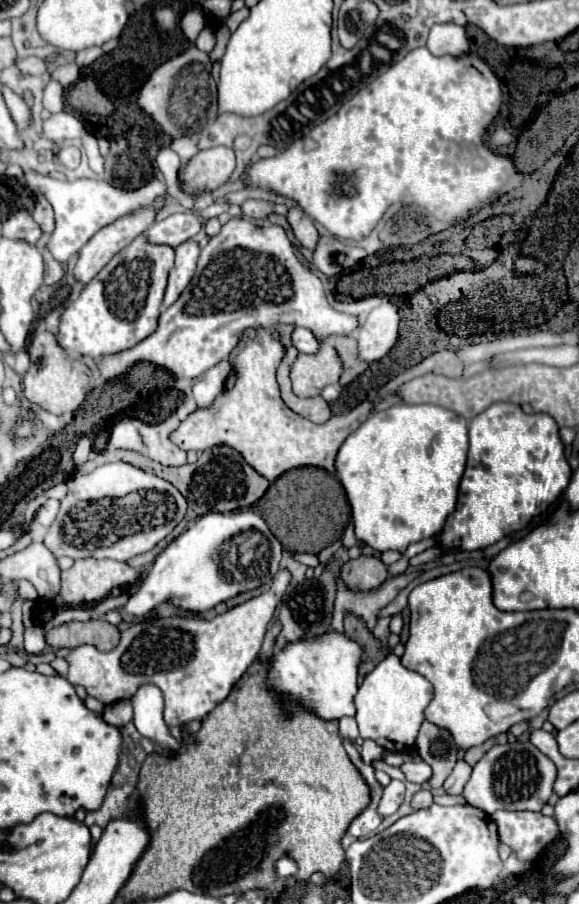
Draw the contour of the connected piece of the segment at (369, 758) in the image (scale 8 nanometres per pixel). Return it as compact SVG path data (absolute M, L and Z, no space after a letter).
M366 739L366 741L362 743L362 747L360 747L360 757L362 757L362 761L364 761L366 765L382 763L382 761L384 761L384 755L386 755L386 751L384 751L378 743L374 743L374 741L370 741L370 739Z

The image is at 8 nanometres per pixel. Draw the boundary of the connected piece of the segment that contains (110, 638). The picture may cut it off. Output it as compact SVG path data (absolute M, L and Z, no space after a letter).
M104 619L68 623L46 633L46 643L52 649L74 649L80 645L94 645L98 651L112 651L120 641L120 629Z

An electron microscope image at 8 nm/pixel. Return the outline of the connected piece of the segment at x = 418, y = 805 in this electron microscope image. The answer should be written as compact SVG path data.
M418 791L412 797L412 809L426 809L432 805L432 793L430 791Z

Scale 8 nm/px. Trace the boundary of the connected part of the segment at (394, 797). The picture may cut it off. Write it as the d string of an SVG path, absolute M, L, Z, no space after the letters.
M392 781L382 793L382 799L378 803L378 813L382 817L392 815L398 809L398 805L402 803L402 799L404 799L404 783L402 781Z

